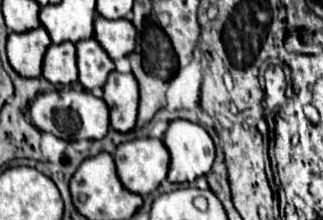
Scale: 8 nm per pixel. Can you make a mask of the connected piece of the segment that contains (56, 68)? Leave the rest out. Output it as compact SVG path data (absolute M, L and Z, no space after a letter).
M61 43L49 45L43 57L43 77L53 85L69 85L77 81L77 63L75 63L75 45Z

